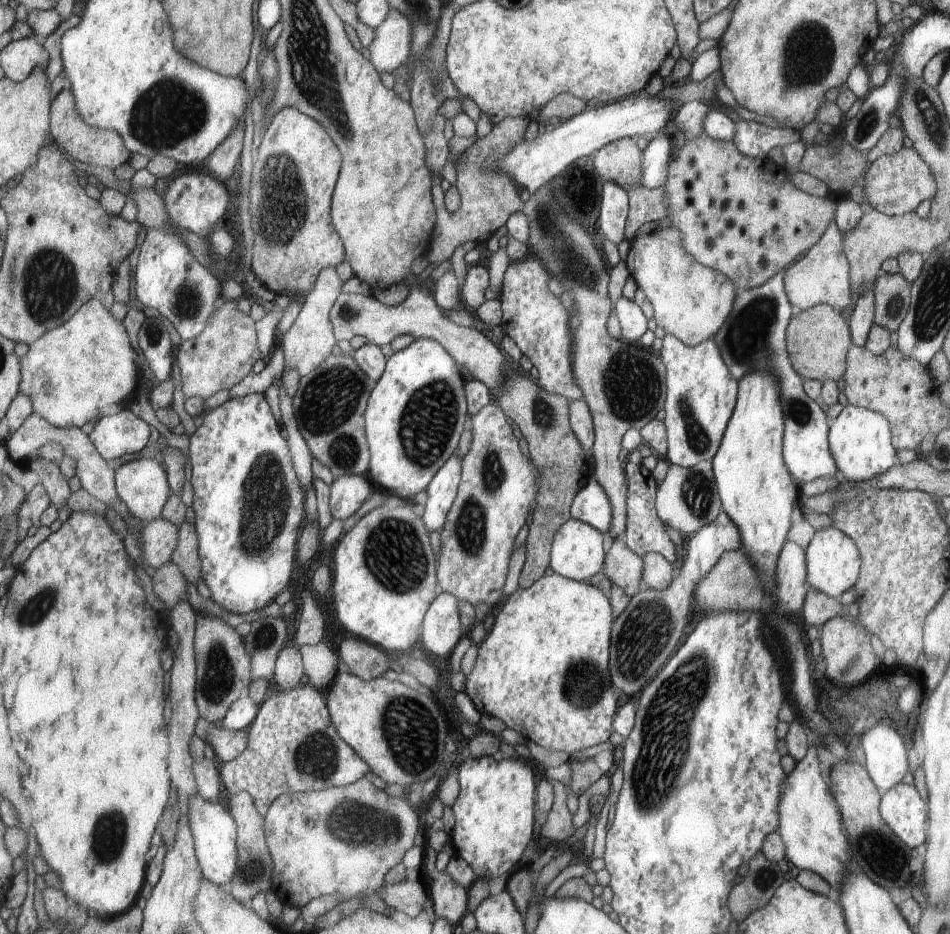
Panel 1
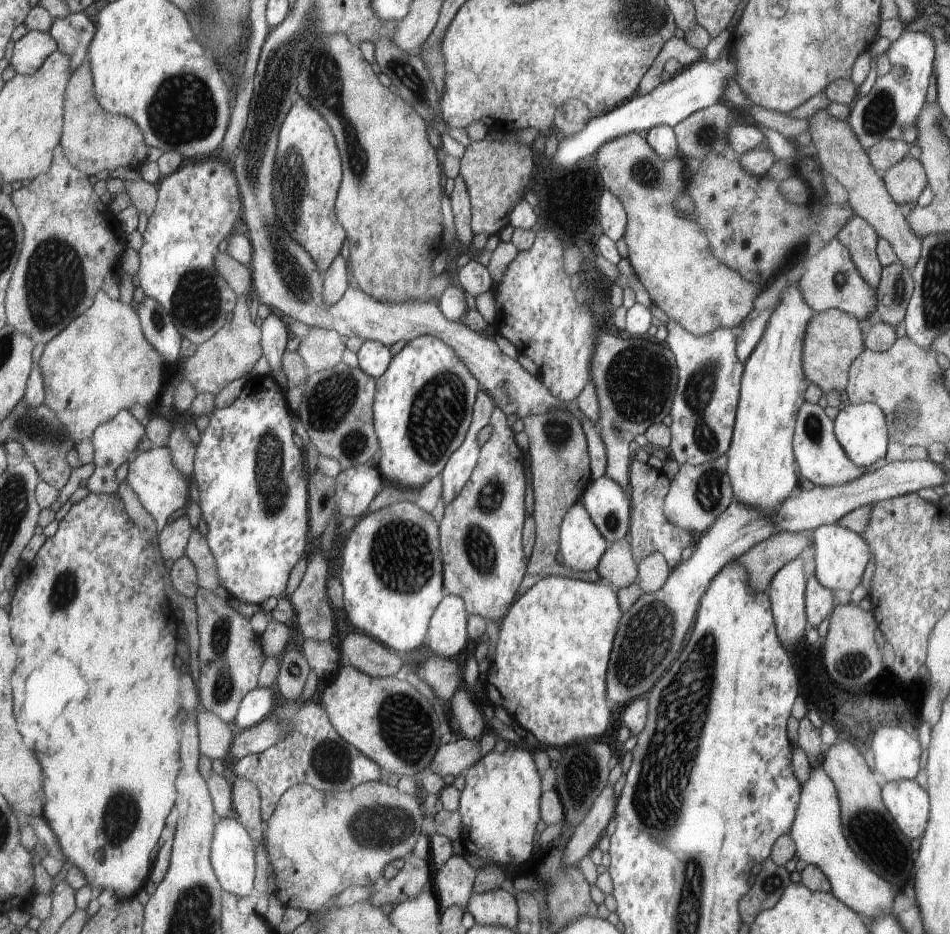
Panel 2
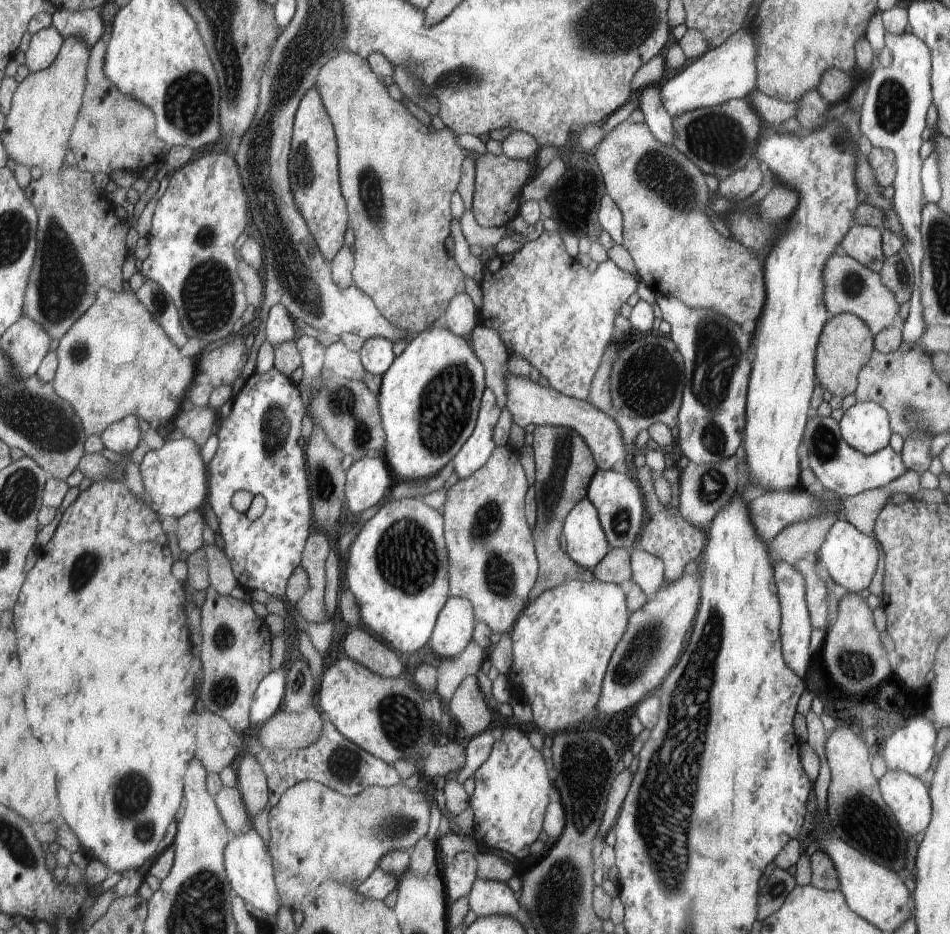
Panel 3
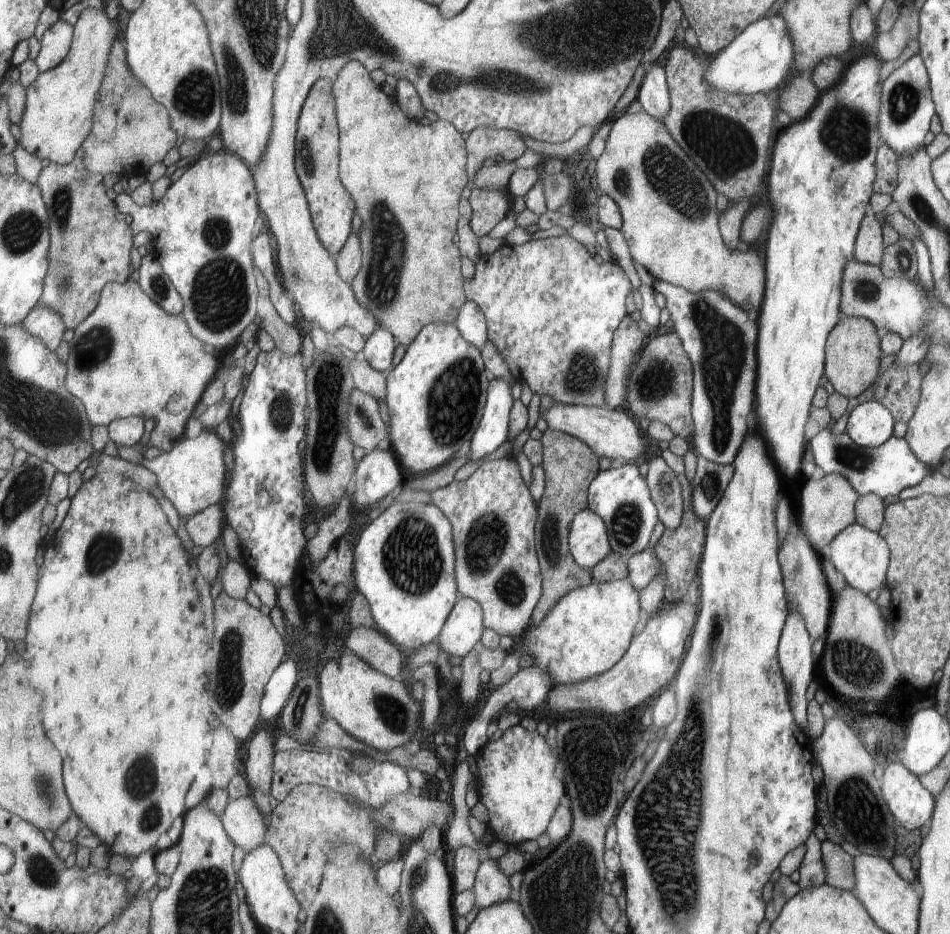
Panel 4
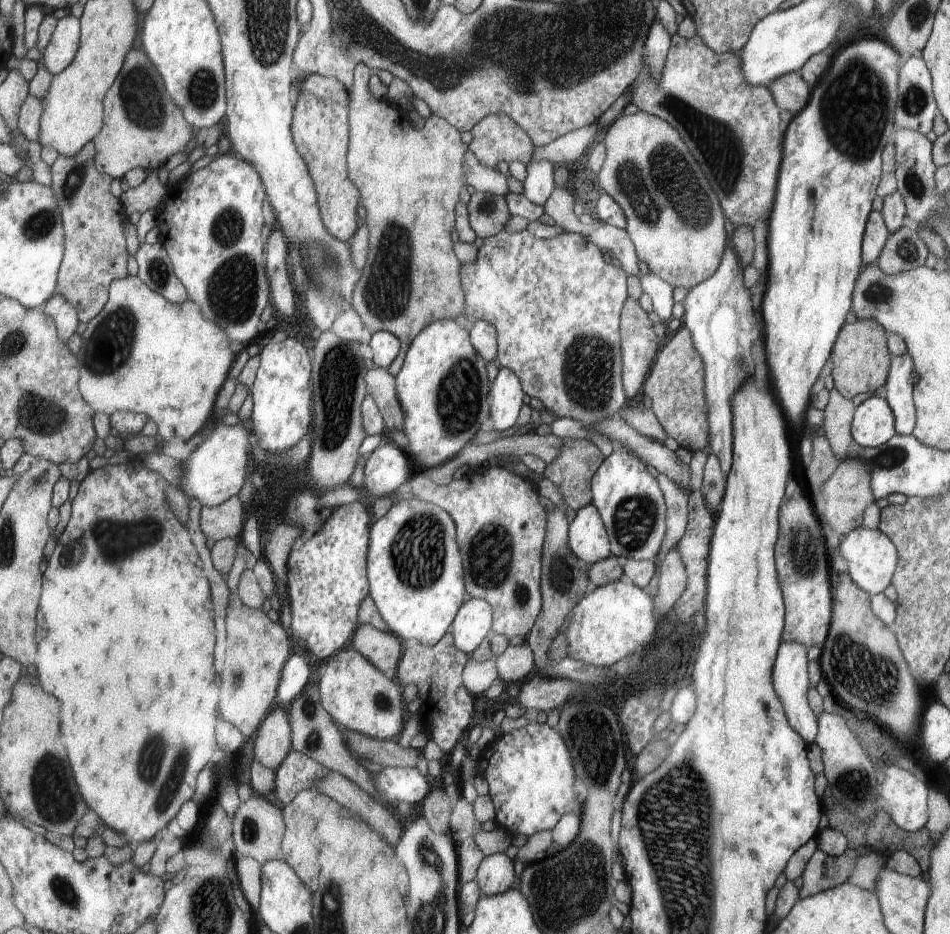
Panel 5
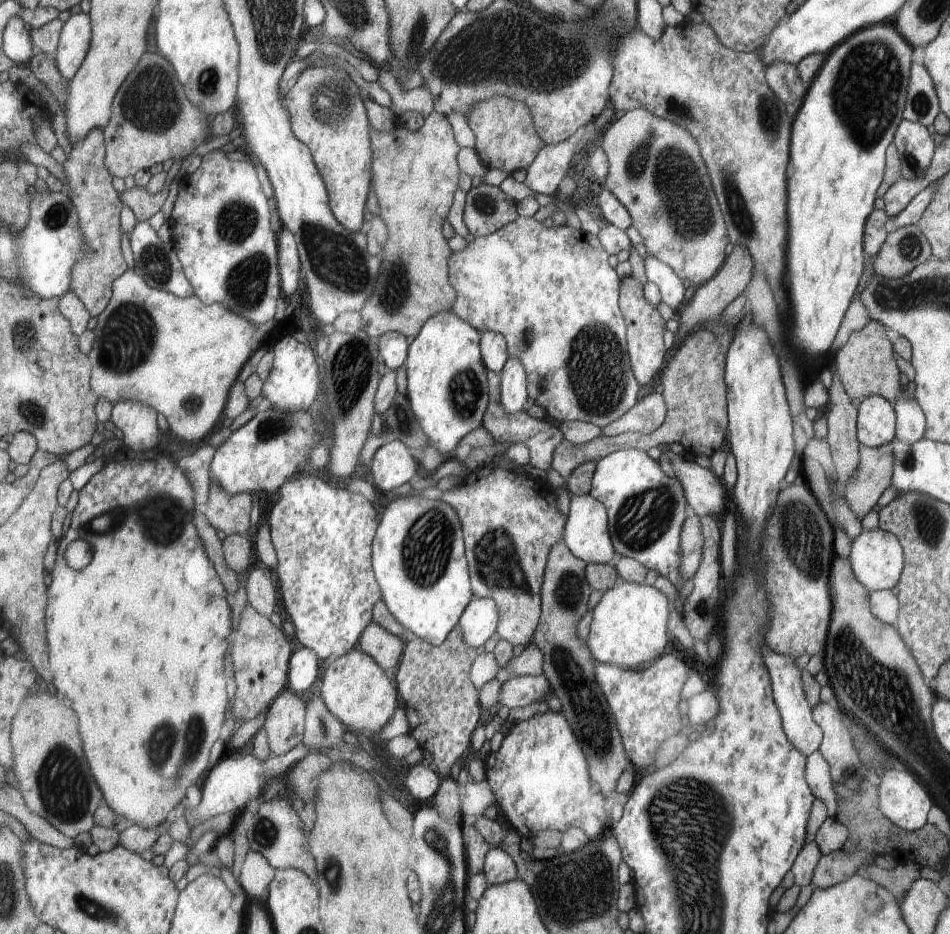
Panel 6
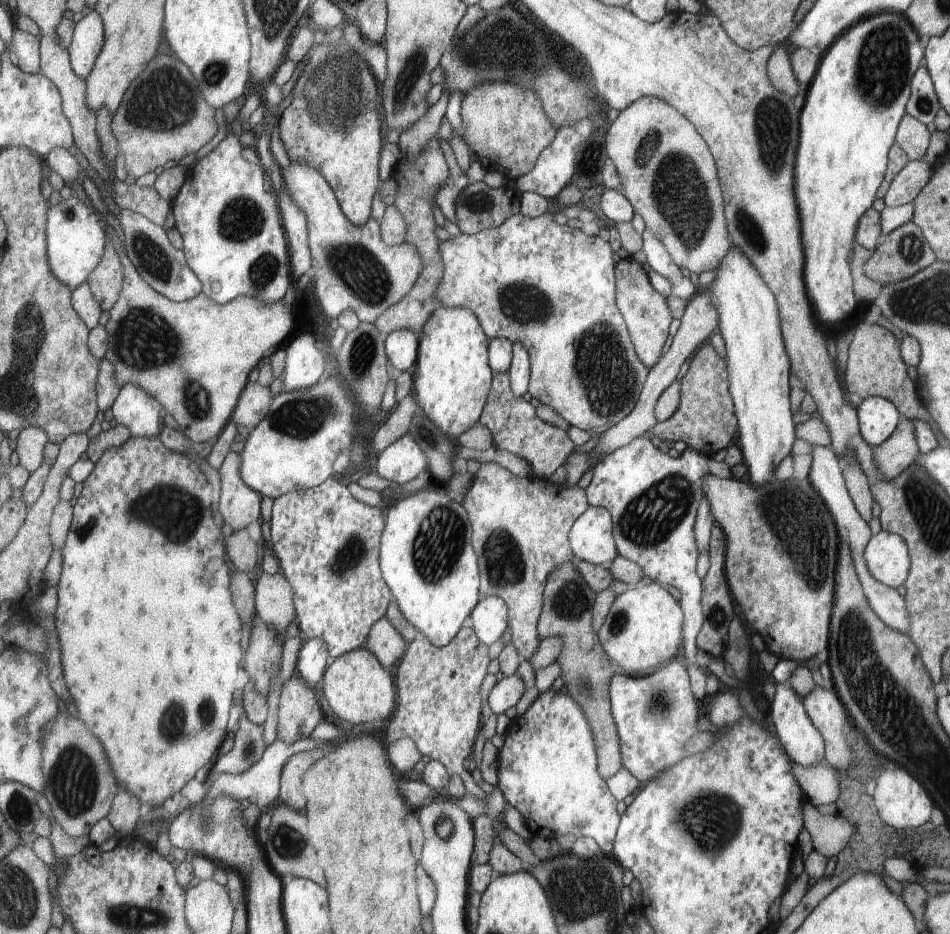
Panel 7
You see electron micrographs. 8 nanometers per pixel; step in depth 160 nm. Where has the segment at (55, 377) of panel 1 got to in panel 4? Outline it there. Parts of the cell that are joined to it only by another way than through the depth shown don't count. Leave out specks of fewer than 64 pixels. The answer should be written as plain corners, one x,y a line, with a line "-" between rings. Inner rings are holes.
129,279
127,282
118,283
110,282
105,286
103,294
100,300
100,305
74,329
74,336
70,340
71,350
68,364
68,377
66,380
69,392
72,392
81,402
84,403
90,421
93,426
95,425
107,425
109,426
115,419
122,419
125,417
143,417
147,418
161,418
163,422
163,428
165,429
165,435
169,437
173,442
182,438
185,428
187,428
187,422
189,418
193,417
192,414
197,408
197,403
200,401
201,393
204,392
203,384
207,384
213,374
215,374
215,358
211,352
203,352
203,344
201,340
193,334
186,316
183,313
178,315
169,314
158,302
155,302
151,298
150,294
147,294
143,287
140,285
140,281
133,281

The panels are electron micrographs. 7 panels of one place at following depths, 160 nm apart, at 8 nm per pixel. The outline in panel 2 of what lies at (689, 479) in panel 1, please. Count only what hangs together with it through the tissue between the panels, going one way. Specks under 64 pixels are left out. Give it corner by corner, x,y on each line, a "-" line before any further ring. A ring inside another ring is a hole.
714,458
700,465
683,463
674,476
669,494
665,495
664,511
669,522
682,529
703,533
731,504
732,483
727,473
728,458

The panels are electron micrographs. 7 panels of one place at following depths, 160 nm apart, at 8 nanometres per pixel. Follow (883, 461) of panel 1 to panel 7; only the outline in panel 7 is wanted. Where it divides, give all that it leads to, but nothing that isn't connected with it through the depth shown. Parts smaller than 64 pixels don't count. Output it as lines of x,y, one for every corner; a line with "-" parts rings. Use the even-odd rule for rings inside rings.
865,397
857,406
860,435
869,446
880,445
892,436
901,416
896,406
881,397

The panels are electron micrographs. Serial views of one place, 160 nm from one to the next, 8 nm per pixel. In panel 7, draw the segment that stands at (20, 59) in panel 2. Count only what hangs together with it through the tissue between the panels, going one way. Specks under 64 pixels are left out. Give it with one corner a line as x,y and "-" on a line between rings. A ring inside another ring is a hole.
93,10
77,23
72,45
68,48
72,67
80,77
86,79
92,73
105,43
104,18

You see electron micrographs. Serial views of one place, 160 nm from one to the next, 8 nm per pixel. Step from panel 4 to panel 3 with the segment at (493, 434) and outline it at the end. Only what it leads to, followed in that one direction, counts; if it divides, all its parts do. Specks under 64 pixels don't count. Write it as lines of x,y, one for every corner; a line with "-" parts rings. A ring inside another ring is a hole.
487,387
481,396
475,428
460,452
452,458
453,472
457,474
458,480
471,476
483,466
492,450
497,447
492,439
492,432
499,417
500,407
497,406
494,392

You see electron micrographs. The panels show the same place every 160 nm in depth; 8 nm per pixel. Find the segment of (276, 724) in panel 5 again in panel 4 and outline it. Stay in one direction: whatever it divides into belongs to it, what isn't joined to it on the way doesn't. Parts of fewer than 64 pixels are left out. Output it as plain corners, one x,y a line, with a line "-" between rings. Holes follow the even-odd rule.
259,729
253,735
253,738
250,738
249,742
247,742
247,755
244,758
245,780
248,783
250,792
254,790
260,790
265,794
269,792
272,780
273,742
275,742
275,738
265,729

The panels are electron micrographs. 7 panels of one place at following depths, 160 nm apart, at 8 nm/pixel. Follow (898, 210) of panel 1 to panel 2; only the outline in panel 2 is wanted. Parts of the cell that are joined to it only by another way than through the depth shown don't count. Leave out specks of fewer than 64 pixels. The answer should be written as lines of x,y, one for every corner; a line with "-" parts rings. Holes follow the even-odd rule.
909,153
893,166
889,166
881,176
886,191
899,206
915,203
927,185
923,164
911,158

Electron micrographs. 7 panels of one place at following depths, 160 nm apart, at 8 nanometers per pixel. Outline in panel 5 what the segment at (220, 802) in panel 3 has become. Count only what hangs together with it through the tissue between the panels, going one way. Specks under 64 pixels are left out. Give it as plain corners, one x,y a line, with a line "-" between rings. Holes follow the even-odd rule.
251,796
245,802
239,802
231,816
230,838
235,846
234,854
237,857
253,858
259,865
267,860
281,859
281,836
284,826
281,818
280,805
270,804
266,799
259,796

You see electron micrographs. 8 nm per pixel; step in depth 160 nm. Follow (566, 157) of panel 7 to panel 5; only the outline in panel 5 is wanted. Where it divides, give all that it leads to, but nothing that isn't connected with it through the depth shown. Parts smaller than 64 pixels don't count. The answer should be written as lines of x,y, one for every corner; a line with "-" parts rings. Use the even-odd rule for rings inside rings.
532,160
526,165
527,176
523,180
522,195
537,206
544,206
544,203
552,195
552,191
556,189
553,183
554,165
547,160

